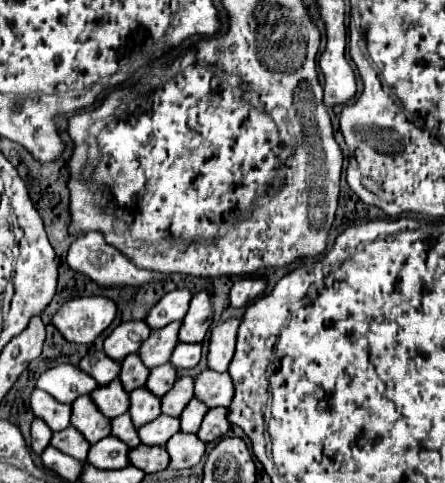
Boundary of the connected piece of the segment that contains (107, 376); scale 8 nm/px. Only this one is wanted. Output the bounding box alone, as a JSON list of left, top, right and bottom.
[79,352,119,386]

